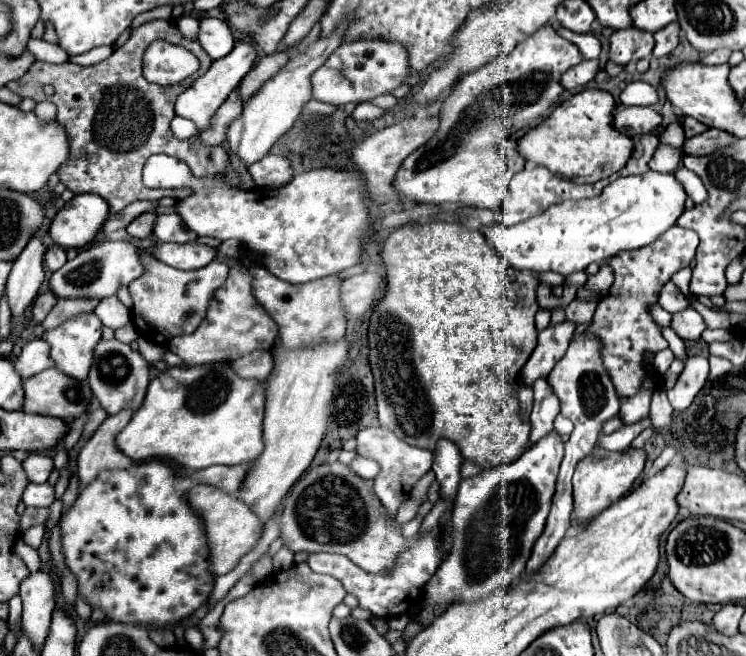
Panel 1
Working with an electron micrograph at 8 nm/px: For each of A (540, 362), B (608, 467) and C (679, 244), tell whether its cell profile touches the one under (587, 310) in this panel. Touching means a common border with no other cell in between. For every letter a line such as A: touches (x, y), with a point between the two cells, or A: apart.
A: touches (572, 320)
B: apart
C: touches (595, 311)

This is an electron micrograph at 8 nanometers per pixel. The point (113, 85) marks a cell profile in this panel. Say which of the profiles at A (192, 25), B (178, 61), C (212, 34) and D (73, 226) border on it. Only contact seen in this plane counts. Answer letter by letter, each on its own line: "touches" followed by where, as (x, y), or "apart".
A: touches (181, 32)
B: touches (174, 43)
C: touches (204, 50)
D: touches (99, 196)

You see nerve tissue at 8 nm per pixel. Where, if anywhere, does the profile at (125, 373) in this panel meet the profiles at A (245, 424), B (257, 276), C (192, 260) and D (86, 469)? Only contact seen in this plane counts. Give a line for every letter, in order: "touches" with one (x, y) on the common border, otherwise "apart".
A: touches (145, 394)
B: apart
C: apart
D: touches (121, 410)

